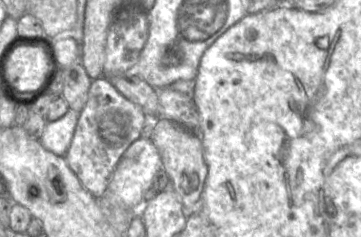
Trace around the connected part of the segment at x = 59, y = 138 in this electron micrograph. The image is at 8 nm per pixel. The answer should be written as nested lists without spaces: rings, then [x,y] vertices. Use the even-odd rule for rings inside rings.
[[[69,108],[61,118],[46,122],[40,138],[42,146],[56,155],[65,156],[75,132],[78,116],[79,112]]]

